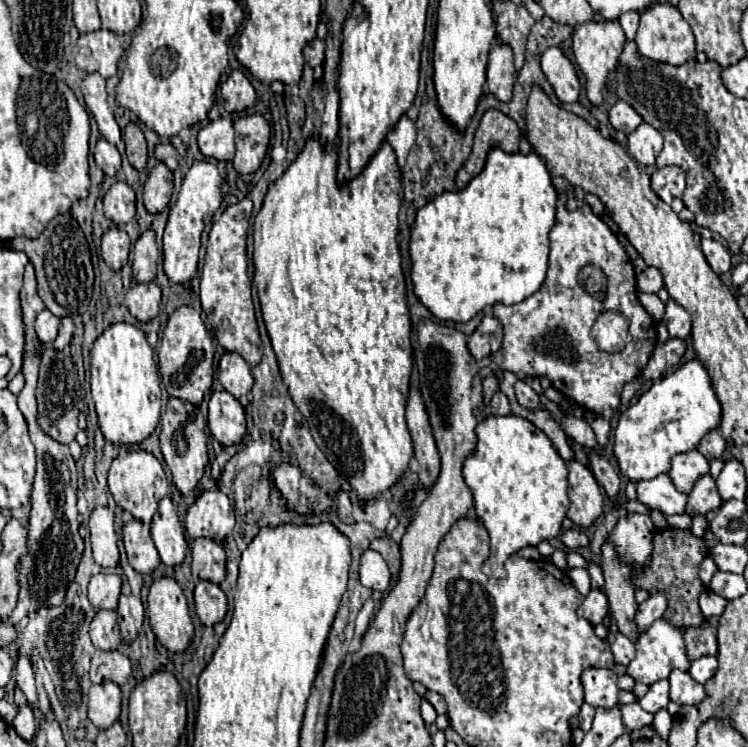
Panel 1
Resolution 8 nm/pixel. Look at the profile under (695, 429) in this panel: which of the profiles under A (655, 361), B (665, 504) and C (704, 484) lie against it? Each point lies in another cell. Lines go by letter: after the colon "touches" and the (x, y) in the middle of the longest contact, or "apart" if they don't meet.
A: touches (665, 375)
B: touches (651, 477)
C: apart

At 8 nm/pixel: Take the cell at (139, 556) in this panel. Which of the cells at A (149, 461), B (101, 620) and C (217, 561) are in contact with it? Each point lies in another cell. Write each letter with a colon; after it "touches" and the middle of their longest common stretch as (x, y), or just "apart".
A: touches (141, 522)
B: apart
C: apart

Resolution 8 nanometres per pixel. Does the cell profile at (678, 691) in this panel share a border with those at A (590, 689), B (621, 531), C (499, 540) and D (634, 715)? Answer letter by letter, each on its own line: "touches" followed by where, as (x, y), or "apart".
A: apart
B: apart
C: apart
D: apart

